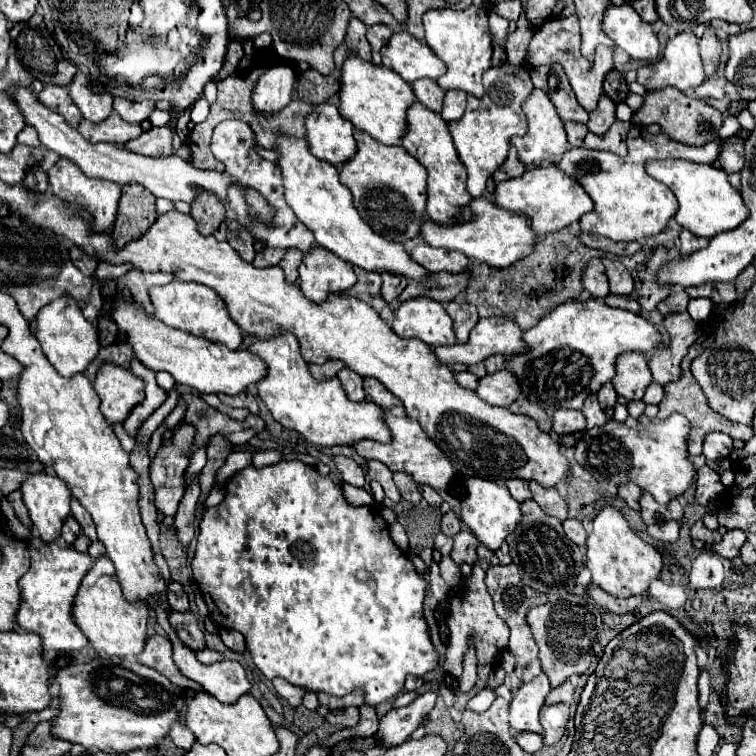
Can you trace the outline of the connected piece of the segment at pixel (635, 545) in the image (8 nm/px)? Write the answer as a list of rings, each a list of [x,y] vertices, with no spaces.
[[[603,507],[593,519],[593,531],[587,537],[587,569],[591,571],[593,585],[601,587],[613,597],[631,597],[643,595],[649,589],[649,583],[661,575],[663,559],[659,551],[637,537],[627,519],[615,507]]]

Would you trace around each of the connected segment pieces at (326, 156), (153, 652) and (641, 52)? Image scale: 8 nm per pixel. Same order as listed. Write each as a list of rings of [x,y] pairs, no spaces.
[[[333,103],[317,105],[315,111],[307,115],[305,129],[311,153],[335,167],[349,161],[357,151],[353,125],[341,117],[339,109]]]
[[[159,635],[149,637],[143,653],[139,655],[139,661],[145,663],[151,669],[163,673],[177,687],[201,691],[199,683],[193,683],[191,679],[187,679],[185,675],[181,675],[181,671],[177,669],[177,665],[173,663],[173,657],[171,657],[171,641],[165,639],[165,637],[159,637]]]
[[[609,5],[603,19],[605,33],[621,47],[631,59],[653,63],[659,59],[659,39],[651,25],[629,5]]]

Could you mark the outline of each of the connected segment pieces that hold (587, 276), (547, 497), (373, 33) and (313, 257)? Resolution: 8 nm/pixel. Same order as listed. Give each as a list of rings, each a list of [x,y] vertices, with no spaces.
[[[593,259],[585,273],[583,273],[583,285],[585,289],[591,293],[591,297],[599,299],[599,297],[607,297],[609,291],[609,283],[607,283],[607,275],[605,275],[605,267],[601,263],[601,259]]]
[[[531,481],[531,493],[545,513],[549,513],[551,517],[557,517],[559,521],[567,519],[567,503],[557,493],[557,489],[545,489],[537,481]]]
[[[373,25],[367,29],[367,41],[373,47],[373,63],[379,65],[381,63],[381,55],[379,49],[389,41],[389,37],[393,35],[393,31],[387,25]]]
[[[311,247],[299,267],[299,287],[313,303],[327,301],[331,293],[347,291],[355,281],[353,265],[321,247]]]

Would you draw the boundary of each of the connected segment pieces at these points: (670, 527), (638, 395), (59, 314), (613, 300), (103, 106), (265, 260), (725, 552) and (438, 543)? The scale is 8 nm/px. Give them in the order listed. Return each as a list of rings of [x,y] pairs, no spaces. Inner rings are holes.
[[[667,521],[663,525],[651,525],[651,527],[647,527],[647,531],[657,541],[673,543],[679,539],[679,521]]]
[[[629,351],[617,359],[617,375],[613,377],[613,387],[617,395],[623,395],[627,401],[643,399],[649,383],[651,371],[645,355]]]
[[[71,297],[55,299],[47,307],[43,307],[41,313],[37,315],[35,331],[43,347],[43,353],[47,355],[51,365],[57,369],[57,373],[63,377],[73,377],[75,373],[83,373],[89,367],[89,363],[97,357],[99,347],[101,347],[95,325],[91,325],[83,317],[83,313],[79,311],[79,307],[75,305]]]
[[[609,295],[605,299],[605,303],[609,307],[619,307],[619,309],[627,309],[627,311],[633,311],[633,313],[639,313],[641,307],[637,303],[635,297],[629,297],[629,295]]]
[[[77,71],[75,79],[69,83],[69,93],[71,99],[75,101],[75,105],[79,107],[83,119],[93,121],[93,123],[101,123],[107,119],[107,115],[111,115],[113,111],[113,97],[111,95],[101,95],[101,93],[93,93],[87,85],[87,79],[81,71]]]
[[[267,247],[267,249],[263,249],[263,251],[259,251],[259,253],[255,255],[253,265],[255,265],[255,267],[271,267],[271,265],[277,265],[277,263],[283,259],[283,255],[285,255],[283,249]]]
[[[731,529],[727,535],[723,535],[723,539],[711,547],[713,553],[725,557],[725,559],[733,559],[739,555],[739,549],[743,547],[743,543],[747,541],[745,533],[739,529]]]
[[[439,533],[439,535],[435,537],[435,549],[439,549],[443,557],[447,557],[447,555],[451,553],[451,547],[453,547],[453,537],[443,535],[443,533]]]

